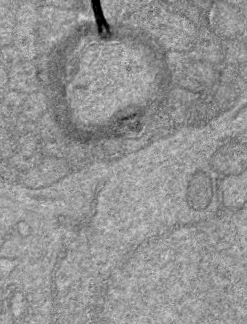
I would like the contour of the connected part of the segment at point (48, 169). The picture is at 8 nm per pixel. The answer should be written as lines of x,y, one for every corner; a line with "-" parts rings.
44,156
44,158
28,171
21,171
21,183
29,188
49,186
70,172
65,158

